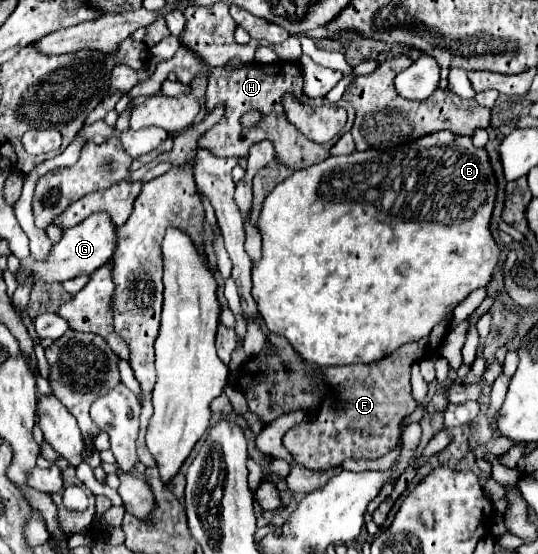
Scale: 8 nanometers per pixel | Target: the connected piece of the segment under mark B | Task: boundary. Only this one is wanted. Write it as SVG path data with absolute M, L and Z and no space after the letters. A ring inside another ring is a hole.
M436 132L432 136L424 136L416 142L392 148L392 150L368 150L368 152L352 152L348 156L330 156L324 162L308 166L304 170L294 172L290 178L280 182L262 202L260 216L256 220L256 228L262 236L262 258L252 266L252 296L258 306L258 314L262 316L266 328L274 334L284 336L292 348L306 360L318 366L346 366L358 362L376 362L386 358L394 350L398 350L406 342L418 342L428 336L430 330L446 318L448 312L454 310L472 290L488 286L498 266L500 250L488 230L490 216L494 210L496 198L496 178L484 148L474 148L470 138L454 136L452 132ZM390 194L390 206L388 196Z

